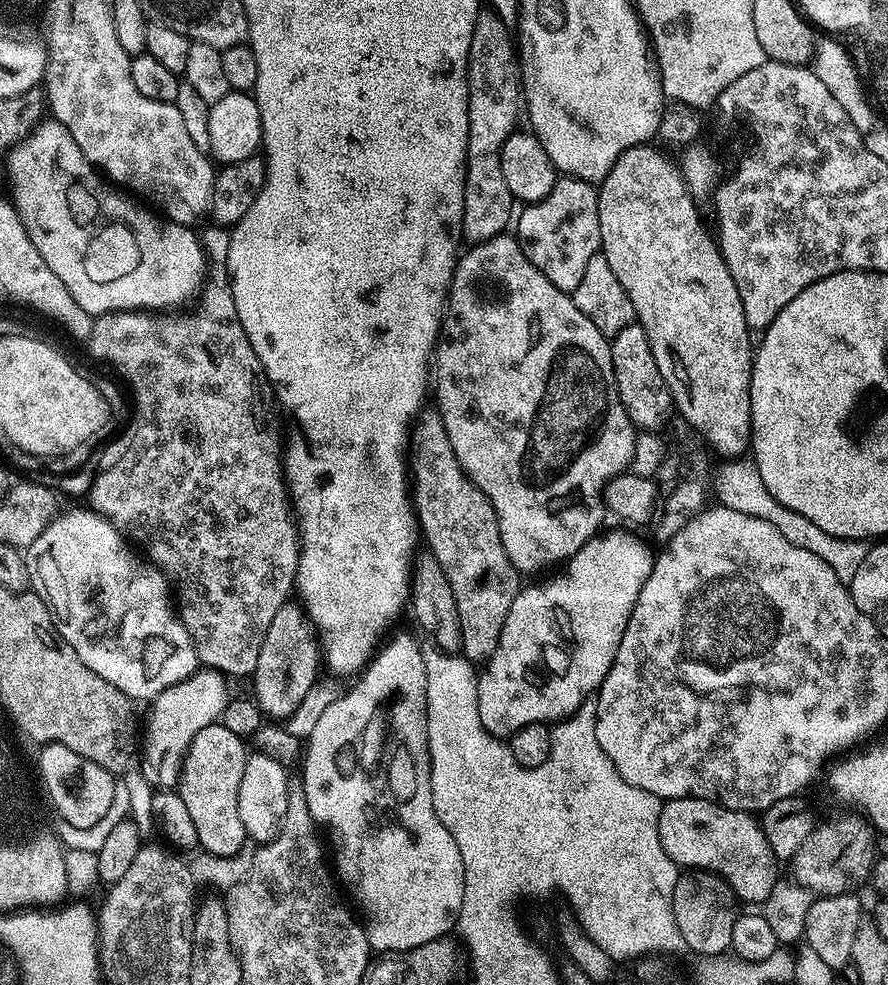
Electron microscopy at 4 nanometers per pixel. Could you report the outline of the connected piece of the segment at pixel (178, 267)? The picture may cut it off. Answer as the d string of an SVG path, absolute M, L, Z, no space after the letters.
M48 118L38 123L7 155L8 180L12 183L10 200L24 223L26 234L46 266L66 284L74 301L92 318L104 316L107 312L160 310L165 307L164 300L168 304L180 304L201 287L204 252L200 249L199 238L192 233L193 229L167 218L161 219L159 224L143 203L113 186L94 170L86 154L78 150L78 142L70 138L70 130L56 119Z

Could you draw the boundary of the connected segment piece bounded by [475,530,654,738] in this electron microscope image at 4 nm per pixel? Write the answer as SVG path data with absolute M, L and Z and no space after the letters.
M607 530L601 531L599 534L595 536L591 536L590 539L587 540L586 543L582 546L582 550L578 550L571 556L568 561L563 565L562 570L564 572L560 572L557 576L552 576L549 580L544 580L541 584L532 584L529 586L521 587L520 593L516 595L514 598L514 606L510 606L510 614L506 614L506 626L502 626L502 638L498 642L498 646L494 650L494 654L489 658L489 660L483 665L482 671L479 673L479 680L477 682L477 694L475 696L478 702L478 712L480 717L482 718L482 726L485 730L490 733L491 736L498 736L501 738L511 737L513 732L517 732L522 726L526 726L527 724L539 724L541 722L557 722L561 720L567 719L569 716L573 716L575 712L578 710L580 706L583 704L583 700L588 696L593 695L599 689L600 683L604 681L606 678L606 674L610 670L610 666L614 662L614 654L618 654L618 646L622 642L622 634L626 634L626 626L630 622L630 614L634 614L634 602L638 602L638 594L642 594L642 586L646 586L646 578L650 578L650 570L652 569L652 562L654 559L654 552L651 552L650 549L647 548L646 545L643 544L642 541L639 540L638 537L635 536L635 531L632 530L624 530L628 532L607 532Z

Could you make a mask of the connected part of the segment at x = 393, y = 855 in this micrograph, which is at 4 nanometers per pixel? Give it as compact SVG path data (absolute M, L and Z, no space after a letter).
M393 635L391 639L389 639L387 643L385 643L383 647L381 647L379 651L373 655L368 667L365 668L363 672L359 673L358 679L355 681L357 684L354 685L353 688L345 694L345 696L340 696L337 698L337 700L335 697L335 699L333 699L325 706L325 709L322 710L322 714L319 715L318 722L314 725L314 730L311 730L308 737L306 737L306 747L302 752L302 763L304 762L304 785L302 785L302 791L304 793L304 797L306 798L306 806L310 810L312 817L316 819L317 825L319 825L321 829L328 828L329 834L332 835L332 844L334 847L336 847L336 860L334 856L335 875L339 877L341 881L343 881L343 883L346 885L346 888L346 883L348 883L349 889L347 888L347 891L349 893L352 891L353 894L356 895L357 902L360 903L362 907L364 907L364 912L366 915L368 915L368 920L366 919L368 946L369 949L371 949L371 951L376 954L405 952L411 948L422 946L426 942L434 942L435 940L447 937L449 935L448 931L450 931L451 928L453 931L453 929L457 927L460 918L460 911L462 910L462 902L464 901L464 863L462 862L462 854L458 854L458 842L454 842L454 838L450 834L450 830L446 830L446 826L442 826L442 822L438 822L438 814L434 814L434 802L432 801L432 791L430 790L432 759L428 753L428 717L424 714L416 716L415 712L416 704L418 708L418 698L423 698L423 696L426 694L426 666L424 665L424 659L420 653L421 645L419 643L416 644L416 640L412 636L394 636L395 635Z

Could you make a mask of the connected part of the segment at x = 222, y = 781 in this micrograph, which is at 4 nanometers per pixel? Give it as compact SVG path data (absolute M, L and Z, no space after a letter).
M211 724L194 734L184 756L184 765L180 767L178 793L194 822L199 847L210 856L236 856L248 840L238 814L238 786L250 755L244 744L245 741L226 730L224 724Z

